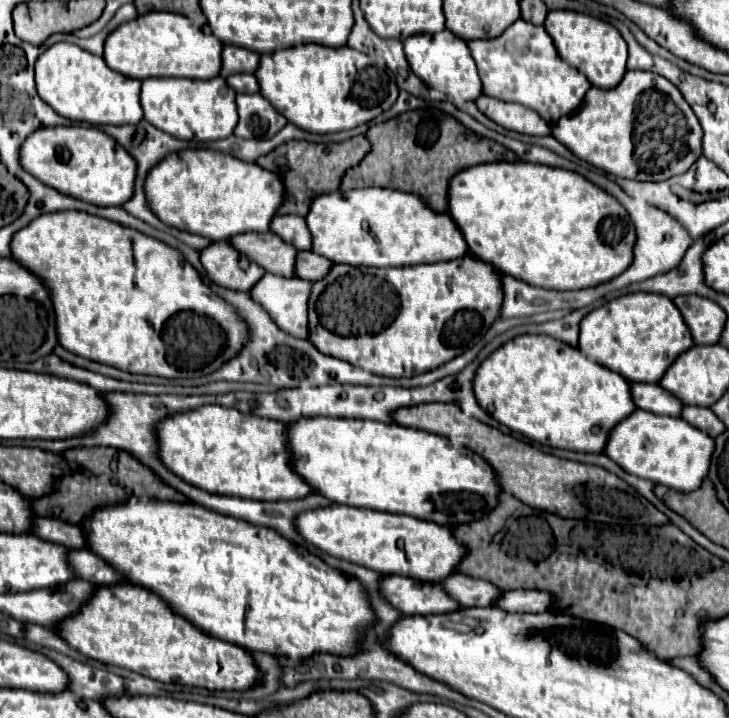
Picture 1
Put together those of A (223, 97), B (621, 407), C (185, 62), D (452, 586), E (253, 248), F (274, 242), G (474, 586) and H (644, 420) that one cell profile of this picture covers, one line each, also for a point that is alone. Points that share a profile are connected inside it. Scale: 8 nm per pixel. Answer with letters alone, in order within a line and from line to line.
A
B
C
D G
E F
H

